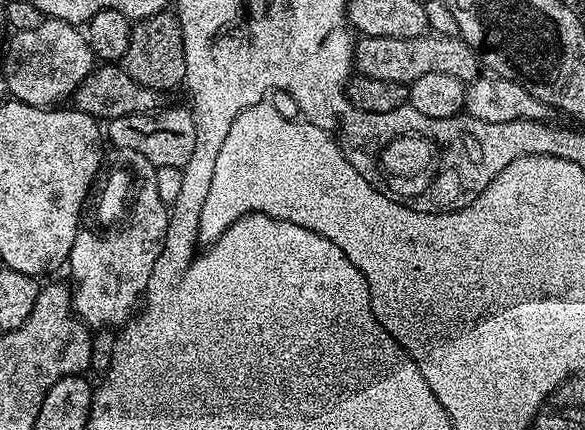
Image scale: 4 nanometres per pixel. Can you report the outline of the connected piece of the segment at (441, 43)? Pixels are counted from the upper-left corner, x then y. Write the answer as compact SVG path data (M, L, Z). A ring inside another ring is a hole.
M427 34L420 38L362 36L354 45L353 71L358 76L384 82L400 82L407 86L424 74L452 74L452 78L469 82L480 75L480 61L477 52L469 48L459 35Z

